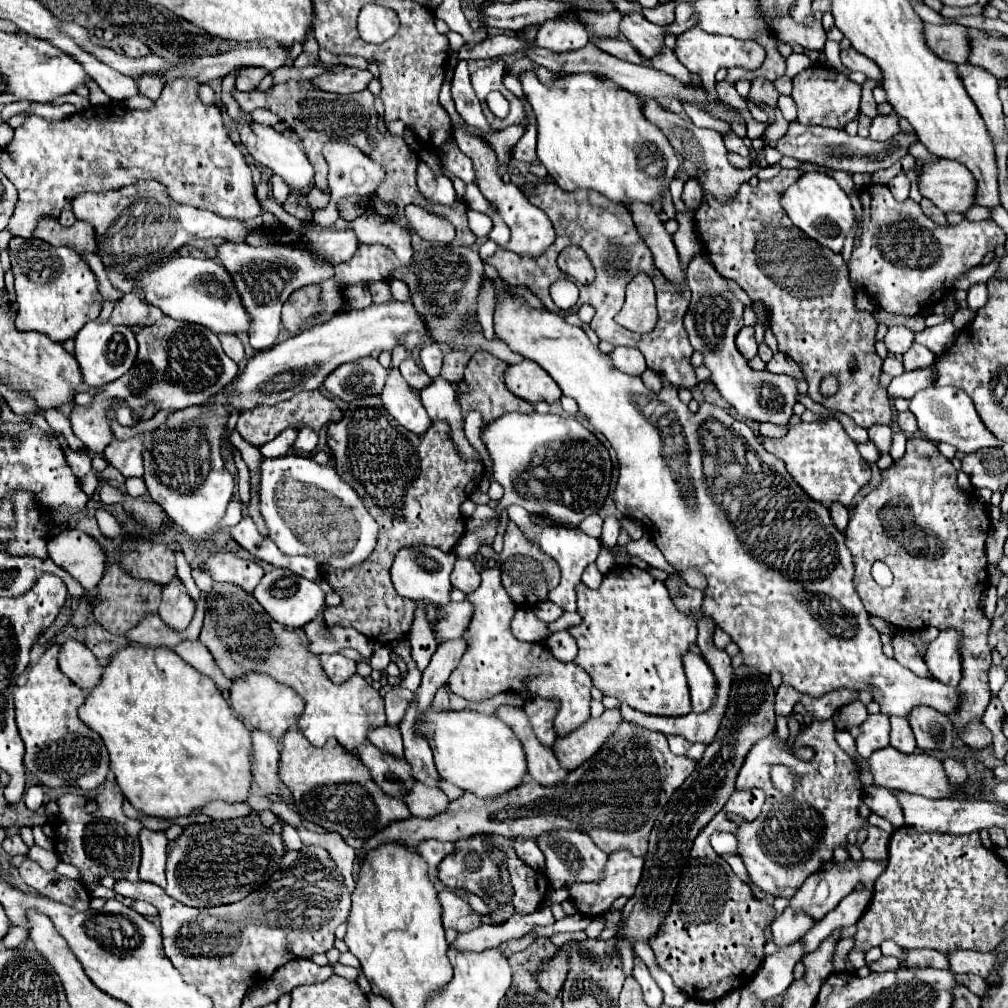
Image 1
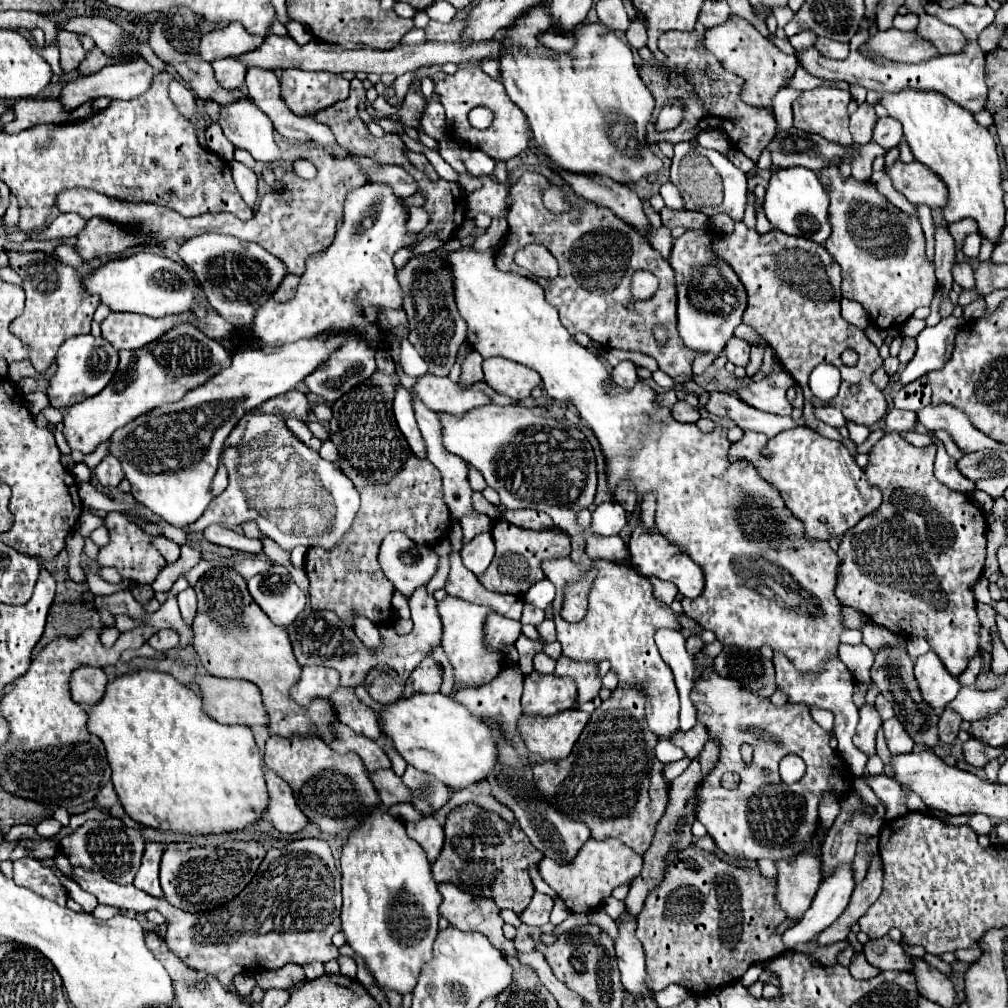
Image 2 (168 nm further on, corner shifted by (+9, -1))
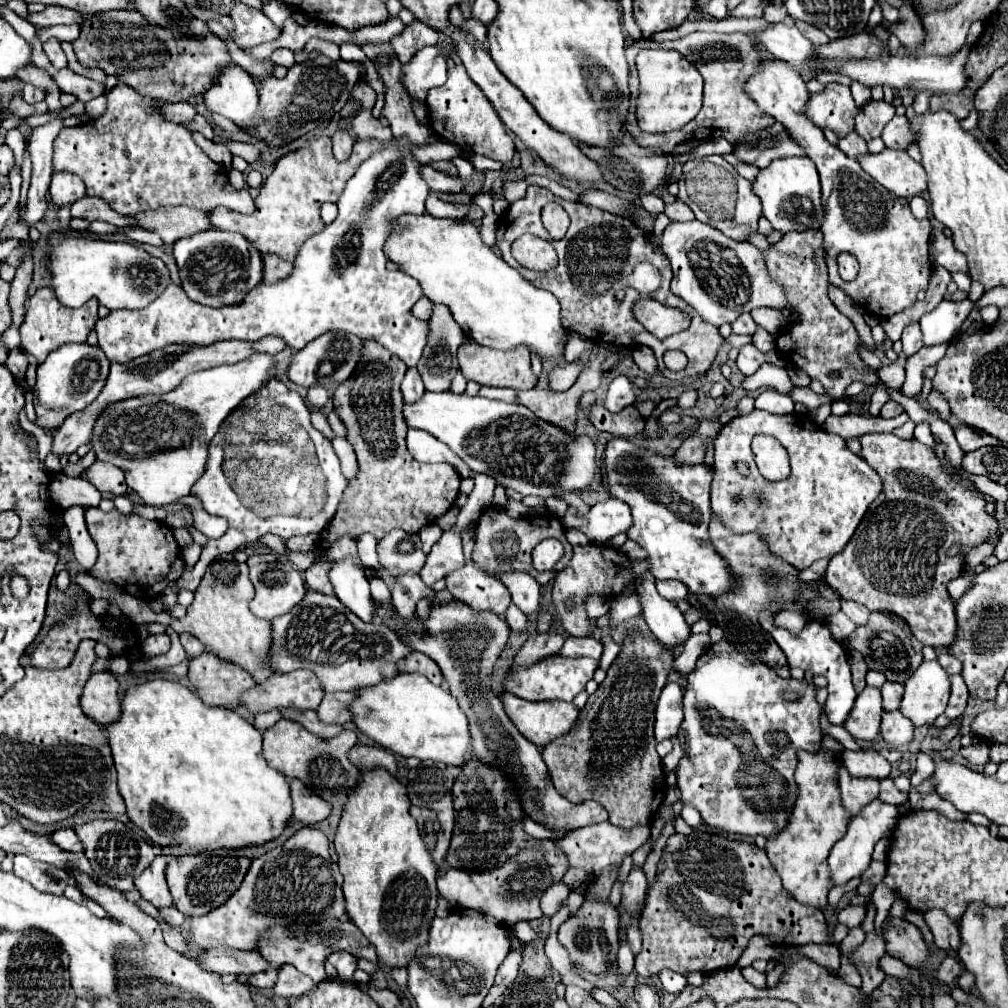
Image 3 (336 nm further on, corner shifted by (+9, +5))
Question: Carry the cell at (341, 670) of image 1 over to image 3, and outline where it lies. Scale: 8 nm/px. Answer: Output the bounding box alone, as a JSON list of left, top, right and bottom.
[242,670,324,712]

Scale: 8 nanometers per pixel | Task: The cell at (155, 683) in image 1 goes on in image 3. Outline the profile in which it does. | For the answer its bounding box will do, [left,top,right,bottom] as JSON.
[106,678,292,852]

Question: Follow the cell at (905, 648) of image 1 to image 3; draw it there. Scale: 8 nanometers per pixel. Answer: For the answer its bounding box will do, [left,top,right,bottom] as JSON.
[842,600,870,626]

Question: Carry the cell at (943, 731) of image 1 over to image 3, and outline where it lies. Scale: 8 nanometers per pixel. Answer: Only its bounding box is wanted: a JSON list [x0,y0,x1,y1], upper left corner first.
[848,612,922,684]

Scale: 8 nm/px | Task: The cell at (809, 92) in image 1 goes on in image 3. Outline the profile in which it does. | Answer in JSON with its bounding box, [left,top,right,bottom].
[804,82,858,138]

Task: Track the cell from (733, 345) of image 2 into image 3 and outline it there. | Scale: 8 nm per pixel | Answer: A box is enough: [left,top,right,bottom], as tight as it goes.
[736,344,784,376]

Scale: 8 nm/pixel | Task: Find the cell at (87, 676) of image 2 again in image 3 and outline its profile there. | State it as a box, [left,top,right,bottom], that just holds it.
[80,672,120,724]

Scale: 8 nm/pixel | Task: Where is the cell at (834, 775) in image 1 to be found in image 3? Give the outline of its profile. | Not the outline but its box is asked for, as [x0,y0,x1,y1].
[678,640,822,836]

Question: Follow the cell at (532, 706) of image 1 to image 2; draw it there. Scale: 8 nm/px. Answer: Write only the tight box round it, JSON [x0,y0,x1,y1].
[522,672,576,716]

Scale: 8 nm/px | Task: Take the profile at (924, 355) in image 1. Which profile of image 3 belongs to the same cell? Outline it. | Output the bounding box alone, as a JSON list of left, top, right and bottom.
[902,324,922,356]

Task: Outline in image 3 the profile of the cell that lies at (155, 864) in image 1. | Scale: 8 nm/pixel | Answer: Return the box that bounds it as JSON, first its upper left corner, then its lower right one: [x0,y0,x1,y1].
[136,856,172,908]

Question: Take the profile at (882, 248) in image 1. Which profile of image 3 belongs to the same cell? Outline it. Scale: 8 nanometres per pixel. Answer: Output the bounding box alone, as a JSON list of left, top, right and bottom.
[744,34,930,318]

